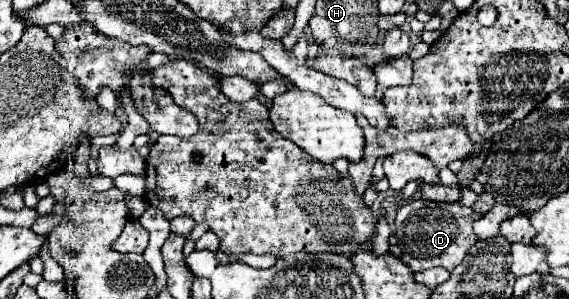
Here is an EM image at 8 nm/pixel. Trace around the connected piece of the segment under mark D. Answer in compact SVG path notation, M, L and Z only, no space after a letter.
M414 200L402 206L396 212L396 238L402 248L400 260L412 268L414 272L422 272L434 266L442 266L446 270L452 270L458 266L464 256L468 254L470 246L476 242L474 232L472 232L472 222L476 214L472 208L460 206L458 202L454 204L438 204L438 202L428 202L428 200Z

